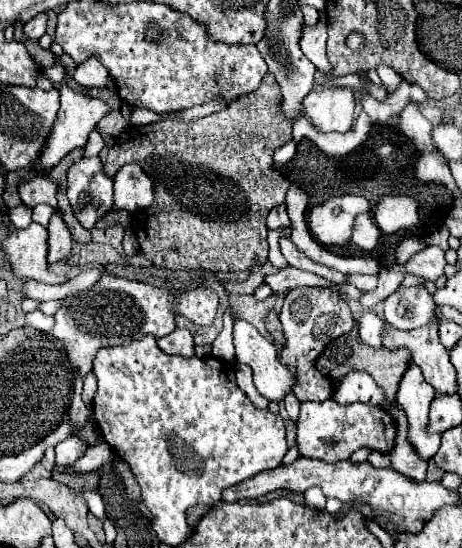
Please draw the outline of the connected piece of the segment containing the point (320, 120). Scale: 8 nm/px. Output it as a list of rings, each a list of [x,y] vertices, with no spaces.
[[[320,87],[306,95],[304,109],[318,131],[346,133],[354,121],[356,93],[350,87]]]

